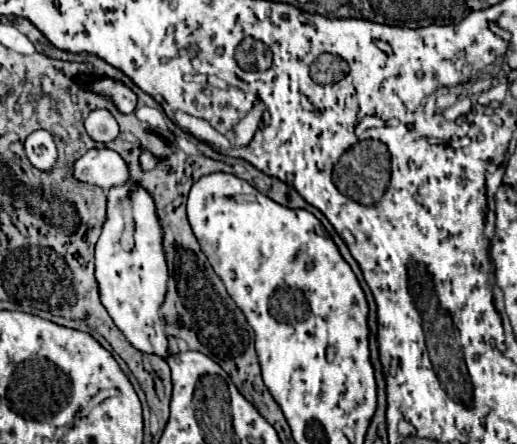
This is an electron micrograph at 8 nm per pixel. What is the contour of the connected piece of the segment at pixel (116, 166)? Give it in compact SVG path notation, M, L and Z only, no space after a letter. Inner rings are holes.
M92 148L74 164L74 174L80 182L96 184L104 190L128 182L126 162L108 148Z

